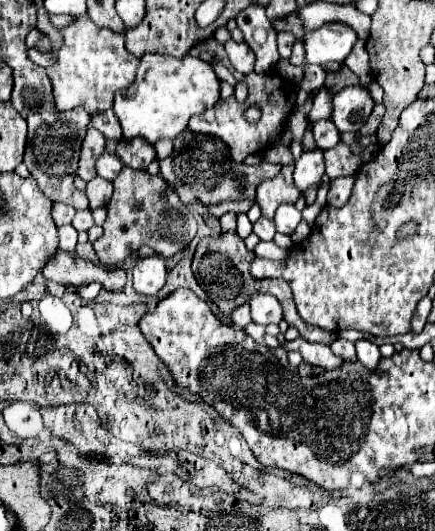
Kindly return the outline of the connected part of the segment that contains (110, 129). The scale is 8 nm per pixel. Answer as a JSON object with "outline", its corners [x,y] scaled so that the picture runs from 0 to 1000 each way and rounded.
{"outline":[[[257,205],[239,213],[221,213],[221,220],[211,220],[211,239],[230,243],[248,266],[271,266],[280,258],[280,239]]]}

